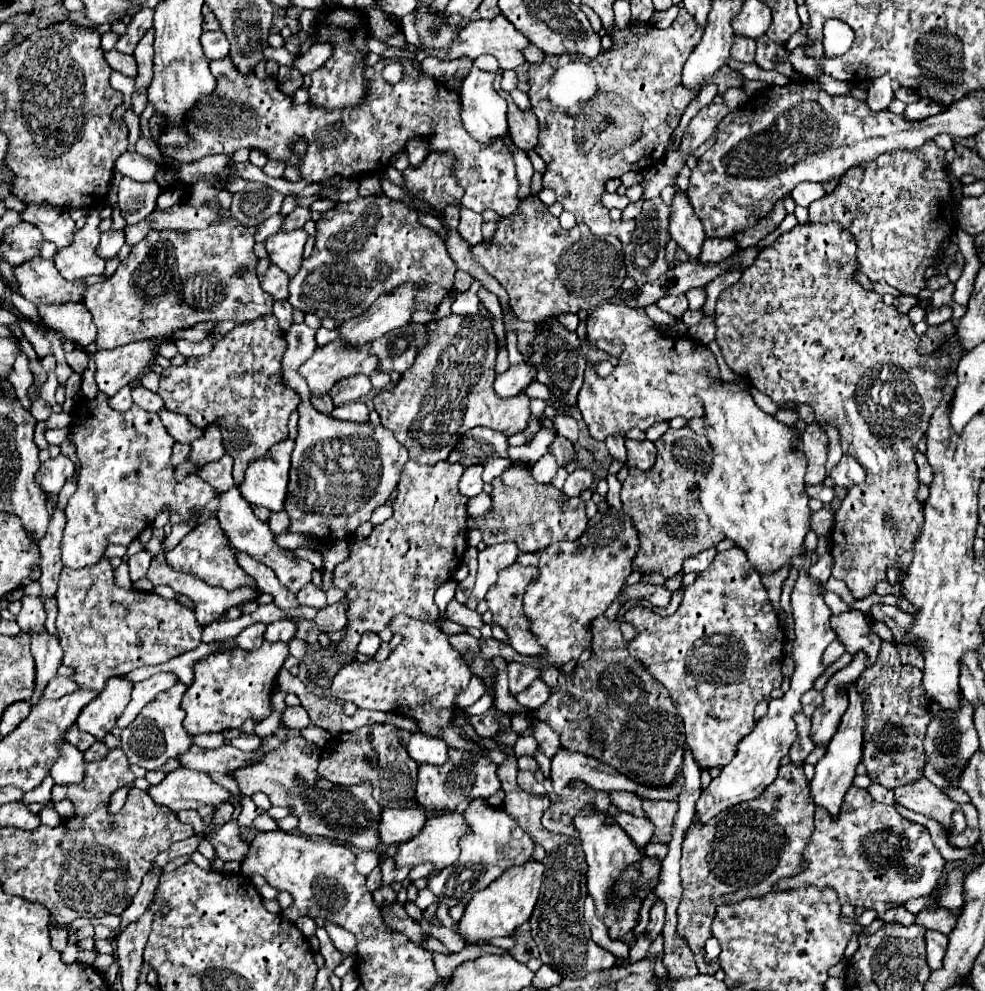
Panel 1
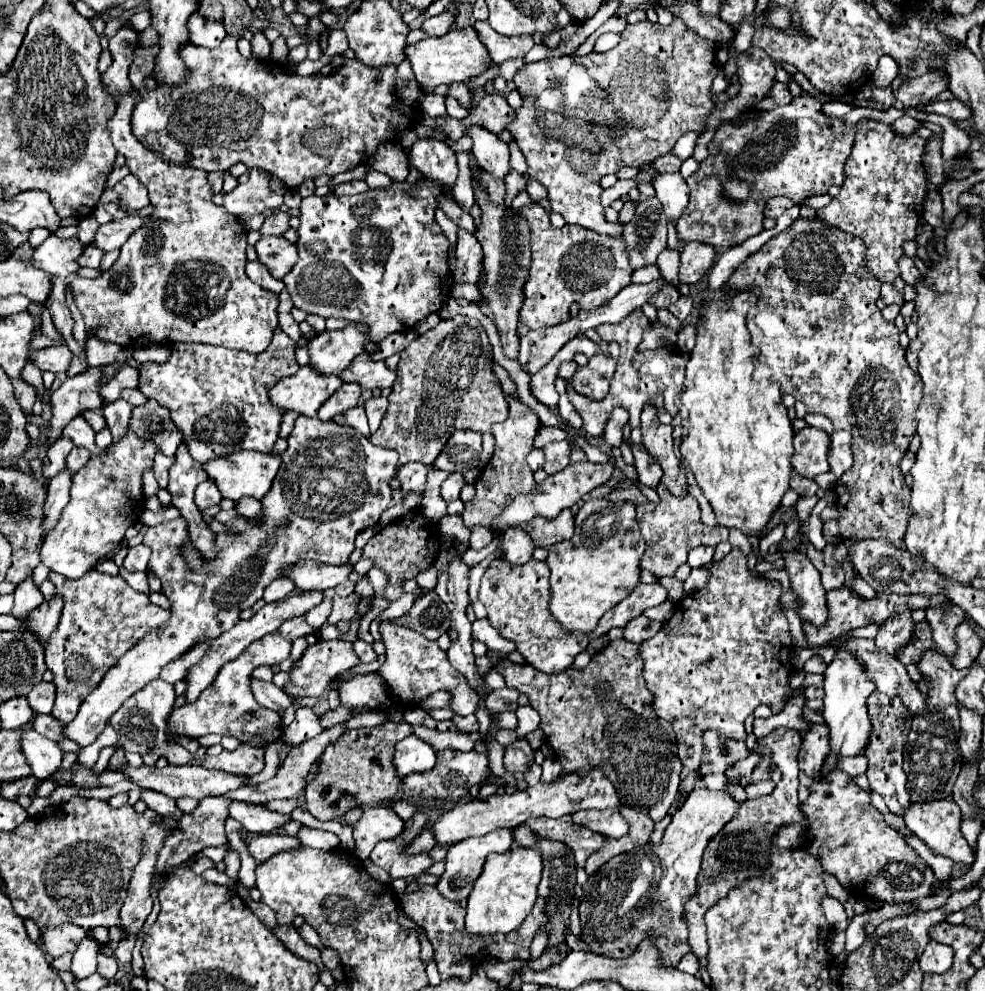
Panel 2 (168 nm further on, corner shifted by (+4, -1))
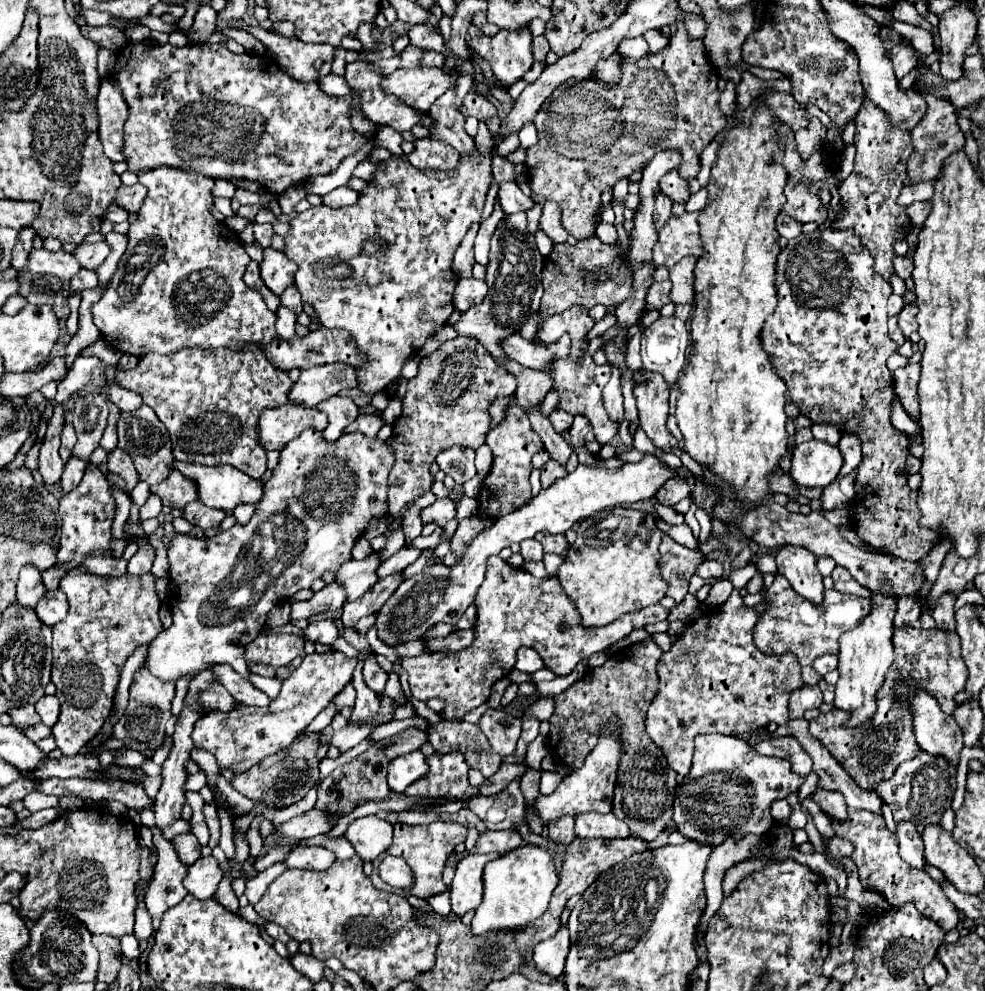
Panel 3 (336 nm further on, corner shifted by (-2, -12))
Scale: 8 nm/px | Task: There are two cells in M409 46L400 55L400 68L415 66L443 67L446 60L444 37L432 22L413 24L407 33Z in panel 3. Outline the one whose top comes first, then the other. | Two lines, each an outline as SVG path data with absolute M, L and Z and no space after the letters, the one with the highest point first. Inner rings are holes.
M432 22L413 24L407 33L409 45L419 48L427 48L436 52L444 51L444 37L438 26Z
M409 45L404 47L400 55L400 68L415 68L415 66L443 67L446 60L445 53L427 48Z

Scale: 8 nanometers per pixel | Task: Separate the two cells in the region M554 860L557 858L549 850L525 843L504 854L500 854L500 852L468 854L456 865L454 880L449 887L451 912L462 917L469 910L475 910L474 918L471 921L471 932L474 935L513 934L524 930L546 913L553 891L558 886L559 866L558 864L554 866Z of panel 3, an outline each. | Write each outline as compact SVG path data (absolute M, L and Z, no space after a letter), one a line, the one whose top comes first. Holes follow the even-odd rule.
M523 843L497 860L486 864L483 871L483 897L471 921L474 935L485 933L520 932L543 916L549 906L554 889L559 882L559 866L554 866L556 856L549 850Z
M500 852L468 854L458 862L454 880L449 887L451 912L462 917L482 903L484 867L502 855Z

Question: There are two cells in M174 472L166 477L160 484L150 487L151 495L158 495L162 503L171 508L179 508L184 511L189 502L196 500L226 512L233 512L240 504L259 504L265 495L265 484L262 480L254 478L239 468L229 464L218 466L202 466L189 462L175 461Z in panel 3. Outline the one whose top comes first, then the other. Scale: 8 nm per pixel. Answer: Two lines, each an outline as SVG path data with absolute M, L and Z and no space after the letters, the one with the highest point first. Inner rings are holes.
M175 461L174 469L182 472L186 478L191 478L198 486L198 498L201 503L210 508L219 508L226 512L233 512L240 504L259 504L265 495L265 484L262 480L254 478L239 468L229 464L218 464L218 466L202 466L189 462Z
M176 469L166 477L166 480L151 486L150 492L151 495L158 495L163 504L179 508L181 511L184 511L189 502L199 500L197 484Z

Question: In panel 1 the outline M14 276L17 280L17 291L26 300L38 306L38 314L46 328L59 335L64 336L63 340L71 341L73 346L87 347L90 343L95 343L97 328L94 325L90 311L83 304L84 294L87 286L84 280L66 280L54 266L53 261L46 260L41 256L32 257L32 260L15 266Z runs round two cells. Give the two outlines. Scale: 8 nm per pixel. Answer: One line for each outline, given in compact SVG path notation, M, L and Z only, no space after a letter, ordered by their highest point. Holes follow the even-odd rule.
M41 256L15 266L14 276L17 280L17 291L26 300L39 306L50 303L67 303L67 301L84 301L87 286L84 280L66 280L54 266L53 261Z
M80 302L50 303L38 306L38 314L46 328L71 341L73 346L87 347L95 343L97 328L90 311Z

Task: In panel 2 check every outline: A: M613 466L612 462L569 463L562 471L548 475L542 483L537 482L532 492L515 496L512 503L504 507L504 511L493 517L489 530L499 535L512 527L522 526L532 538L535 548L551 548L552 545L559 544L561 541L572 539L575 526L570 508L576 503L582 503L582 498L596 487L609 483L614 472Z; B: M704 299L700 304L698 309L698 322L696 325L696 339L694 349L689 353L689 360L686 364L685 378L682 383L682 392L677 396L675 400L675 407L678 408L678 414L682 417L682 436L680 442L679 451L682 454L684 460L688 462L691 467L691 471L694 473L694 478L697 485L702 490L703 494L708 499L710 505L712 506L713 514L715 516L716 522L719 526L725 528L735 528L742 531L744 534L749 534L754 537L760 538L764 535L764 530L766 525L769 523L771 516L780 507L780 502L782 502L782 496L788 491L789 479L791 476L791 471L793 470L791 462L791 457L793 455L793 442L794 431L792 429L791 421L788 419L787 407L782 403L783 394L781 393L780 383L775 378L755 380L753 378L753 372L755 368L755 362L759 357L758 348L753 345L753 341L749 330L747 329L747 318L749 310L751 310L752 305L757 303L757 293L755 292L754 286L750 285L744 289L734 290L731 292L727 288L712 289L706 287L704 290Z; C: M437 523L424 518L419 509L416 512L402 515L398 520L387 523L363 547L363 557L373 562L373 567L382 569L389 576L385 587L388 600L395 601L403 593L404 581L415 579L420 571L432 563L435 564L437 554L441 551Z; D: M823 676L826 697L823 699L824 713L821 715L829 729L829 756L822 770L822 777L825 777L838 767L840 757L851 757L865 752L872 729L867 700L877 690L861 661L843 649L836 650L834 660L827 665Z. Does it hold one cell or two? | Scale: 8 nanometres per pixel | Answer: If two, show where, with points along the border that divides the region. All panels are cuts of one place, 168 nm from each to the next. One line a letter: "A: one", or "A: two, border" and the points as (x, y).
A: two, border (569, 509), (564, 508), (553, 518), (538, 516), (521, 525)
B: one
C: one
D: one

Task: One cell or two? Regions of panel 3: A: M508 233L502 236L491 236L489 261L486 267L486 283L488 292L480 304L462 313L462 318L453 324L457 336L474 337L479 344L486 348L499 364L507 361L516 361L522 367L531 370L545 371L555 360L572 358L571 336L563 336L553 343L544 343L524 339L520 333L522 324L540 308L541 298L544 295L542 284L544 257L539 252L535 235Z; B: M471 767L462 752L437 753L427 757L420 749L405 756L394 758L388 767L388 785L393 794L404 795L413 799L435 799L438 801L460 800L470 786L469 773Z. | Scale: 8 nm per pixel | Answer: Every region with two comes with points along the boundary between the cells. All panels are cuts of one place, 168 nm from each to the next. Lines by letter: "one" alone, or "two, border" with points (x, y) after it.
A: two, border (519, 333), (512, 334), (503, 345), (505, 354), (511, 360)
B: two, border (427, 757), (428, 771), (414, 781), (403, 794)

